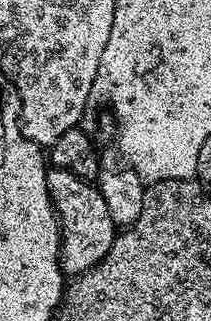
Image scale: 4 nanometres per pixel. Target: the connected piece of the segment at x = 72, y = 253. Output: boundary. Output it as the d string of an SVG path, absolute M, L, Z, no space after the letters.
M48 174L47 192L59 220L59 266L64 276L81 275L97 265L113 245L117 228L113 217L109 217L109 205L105 205L105 197L94 182L73 174Z

